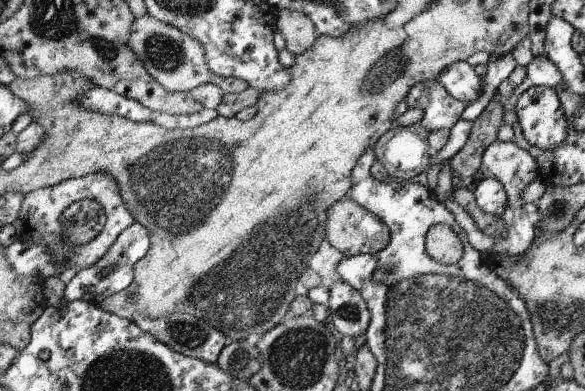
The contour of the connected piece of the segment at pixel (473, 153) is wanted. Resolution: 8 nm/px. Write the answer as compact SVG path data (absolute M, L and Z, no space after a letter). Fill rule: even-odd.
M493 98L483 113L470 123L466 145L449 161L456 175L469 178L483 174L484 152L498 141L498 132L504 123L504 116L502 103Z

